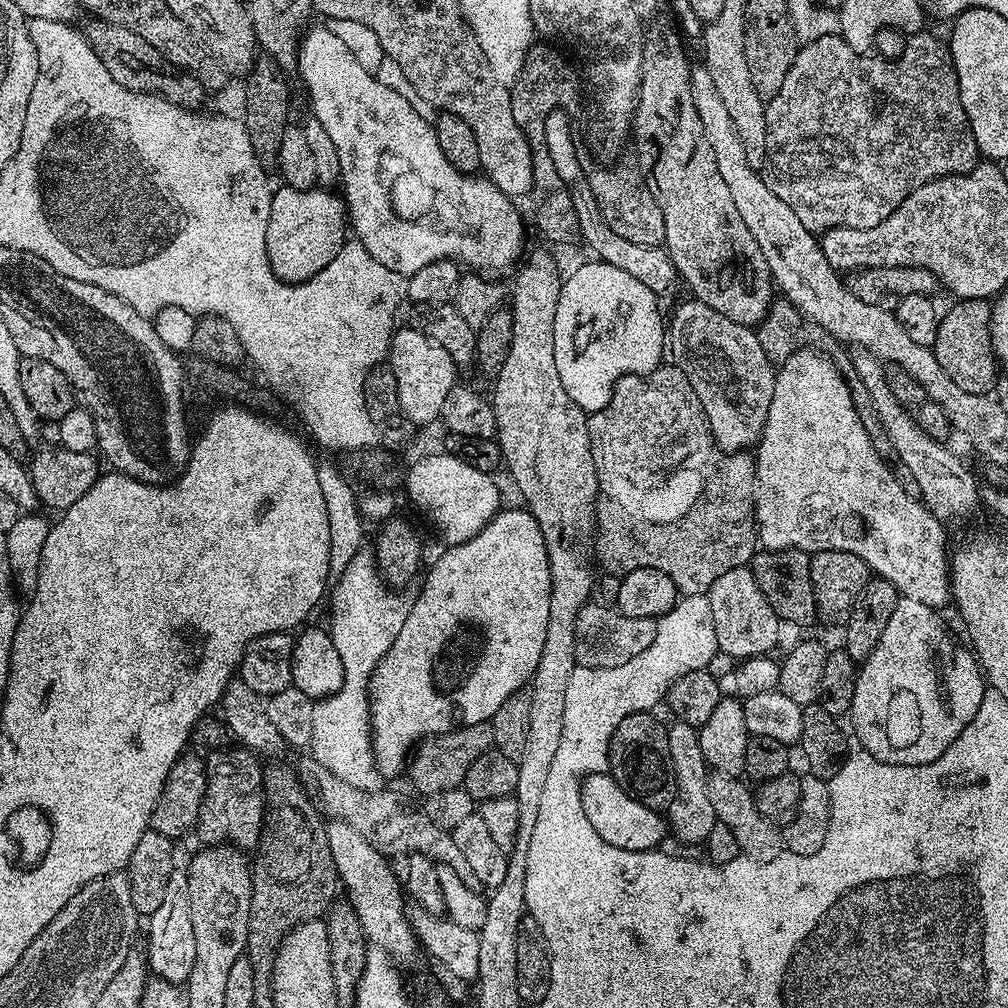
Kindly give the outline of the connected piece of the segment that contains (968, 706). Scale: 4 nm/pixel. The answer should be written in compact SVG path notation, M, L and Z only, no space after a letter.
M897 599L894 614L890 614L882 638L878 638L878 646L874 646L872 653L859 665L850 721L860 739L859 747L887 764L922 766L942 758L954 738L958 738L974 714L978 714L978 706L982 706L986 691L984 673L975 655L963 643L956 644L947 626L940 621L940 615L937 609L922 602Z

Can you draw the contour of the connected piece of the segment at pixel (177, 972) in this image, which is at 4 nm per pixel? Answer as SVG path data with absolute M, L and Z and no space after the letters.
M177 870L170 874L170 882L166 885L166 894L158 910L147 917L148 952L146 959L153 977L168 980L172 984L187 985L190 970L194 970L194 922L190 922L190 898L188 897L187 871Z

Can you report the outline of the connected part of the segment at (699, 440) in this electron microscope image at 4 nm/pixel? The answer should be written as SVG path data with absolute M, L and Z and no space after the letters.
M668 362L663 366L656 368L653 372L649 372L646 376L623 376L620 381L614 386L610 402L606 406L602 406L602 410L591 413L588 418L588 429L590 430L590 446L594 454L594 466L598 474L598 486L600 491L596 497L596 522L594 525L594 556L600 564L608 572L613 572L616 578L621 578L627 575L628 572L638 570L639 567L653 567L656 570L662 570L673 579L674 586L677 587L680 596L703 596L710 590L710 586L714 586L714 582L718 582L718 578L722 578L722 574L726 574L726 570L734 570L742 568L752 563L752 557L758 551L758 541L756 539L756 462L755 459L747 451L725 454L720 451L716 440L712 437L712 428L708 424L708 419L705 417L702 410L702 402L698 402L698 396L694 394L693 387L686 378L686 374L682 374L682 370L676 367L675 363Z

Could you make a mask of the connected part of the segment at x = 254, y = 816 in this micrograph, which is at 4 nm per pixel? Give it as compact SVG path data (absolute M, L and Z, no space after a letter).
M225 747L207 757L206 794L198 810L194 836L204 846L235 846L241 850L249 850L248 848L255 849L259 845L260 833L266 827L264 768L253 753L243 747L235 747Z

